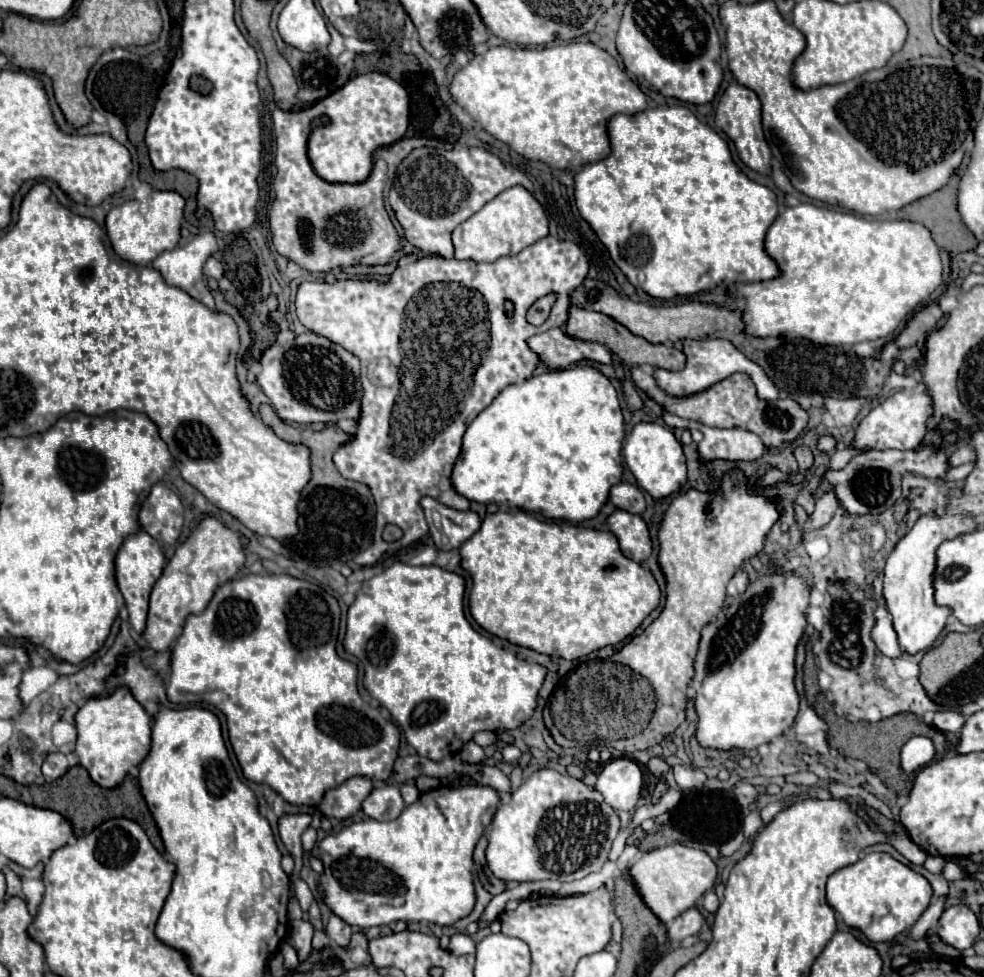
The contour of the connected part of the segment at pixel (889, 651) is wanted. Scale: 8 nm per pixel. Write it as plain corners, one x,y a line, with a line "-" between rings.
876,606
874,610
874,626
872,626
872,640
876,648
888,656
888,658
898,658
902,654
902,648
898,644
896,632
892,628
892,616
888,614
886,606

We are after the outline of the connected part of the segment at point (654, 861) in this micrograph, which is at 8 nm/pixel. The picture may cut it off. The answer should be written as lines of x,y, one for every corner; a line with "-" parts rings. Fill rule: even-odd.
670,844
644,852
632,866
626,868
626,876
632,886
636,886
640,898
644,898
644,906
648,906
660,922
670,926
676,916
692,908
708,890
714,888
718,870
706,852
682,844

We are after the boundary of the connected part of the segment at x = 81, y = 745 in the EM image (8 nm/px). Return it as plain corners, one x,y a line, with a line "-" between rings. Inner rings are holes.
128,688
116,690
112,696
106,700
88,700
76,714
76,730
78,730
78,740
76,740
76,756
80,764
88,770
90,778
104,788
118,786
130,768
138,766
150,752
150,716
148,712
136,702
136,698
130,694

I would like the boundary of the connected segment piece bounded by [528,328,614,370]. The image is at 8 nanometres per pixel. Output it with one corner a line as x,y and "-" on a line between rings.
550,328
544,334
528,338
528,348
538,354
540,362
548,370
564,370
580,360
592,360
600,364
612,364
612,354
594,342
582,342
566,336
560,328

